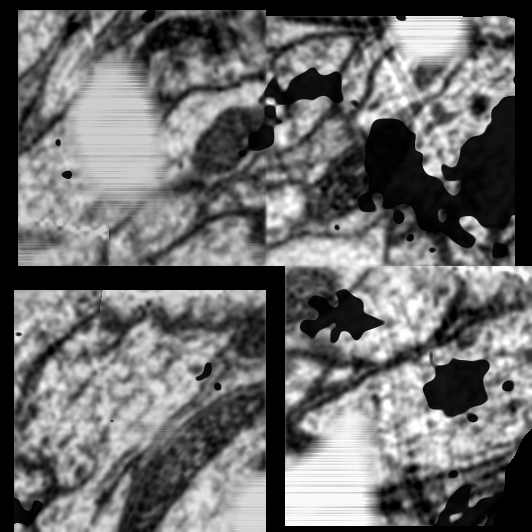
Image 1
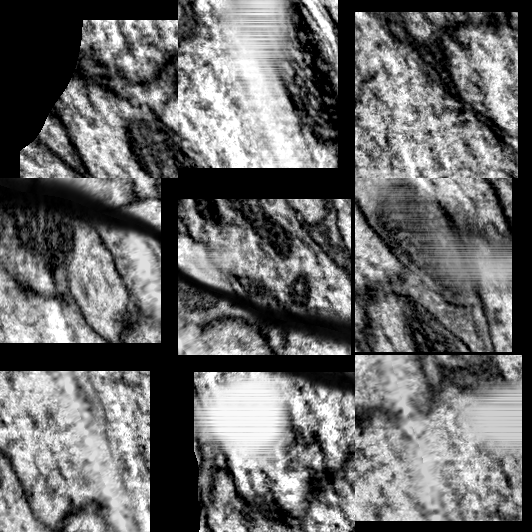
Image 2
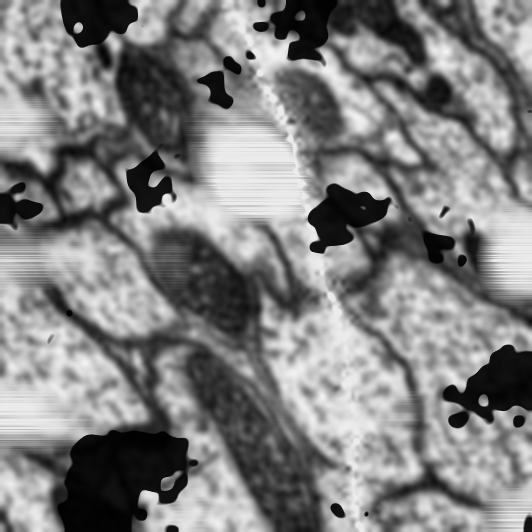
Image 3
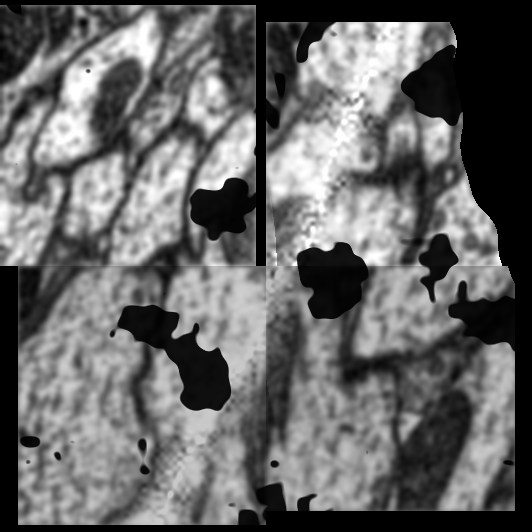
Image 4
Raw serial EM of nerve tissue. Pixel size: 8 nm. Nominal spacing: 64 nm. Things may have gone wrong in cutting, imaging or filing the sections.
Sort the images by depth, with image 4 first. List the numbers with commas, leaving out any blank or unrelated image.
4, 3, 2, 1

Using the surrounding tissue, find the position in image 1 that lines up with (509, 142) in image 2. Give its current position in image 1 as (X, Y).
(377, 368)

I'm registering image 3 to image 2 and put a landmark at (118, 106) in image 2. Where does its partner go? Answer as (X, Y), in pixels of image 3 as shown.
(58, 486)

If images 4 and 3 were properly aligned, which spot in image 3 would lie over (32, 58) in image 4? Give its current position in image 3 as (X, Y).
(365, 29)

